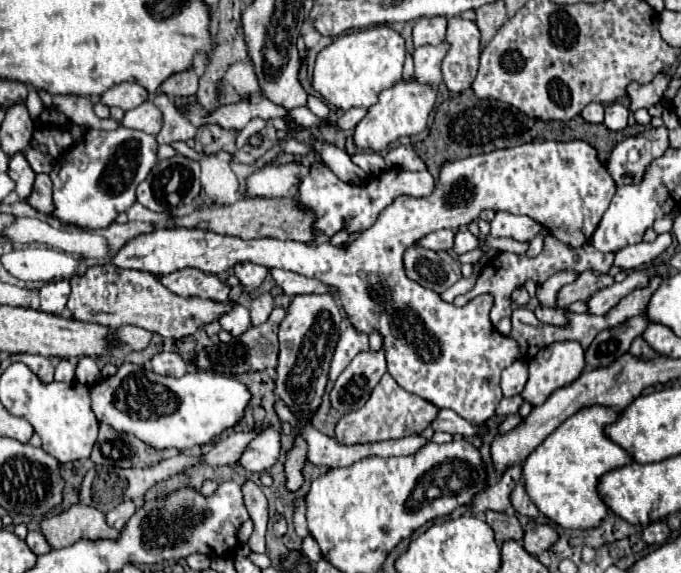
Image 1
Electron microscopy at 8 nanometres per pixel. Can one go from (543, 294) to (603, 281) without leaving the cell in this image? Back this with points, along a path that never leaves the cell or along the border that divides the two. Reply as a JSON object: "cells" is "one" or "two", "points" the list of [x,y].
{"cells":"two","points":[[556,305],[556,297],[559,293],[559,290],[561,290],[563,286],[567,286],[567,284],[572,284],[577,278],[579,278],[580,273]]}

